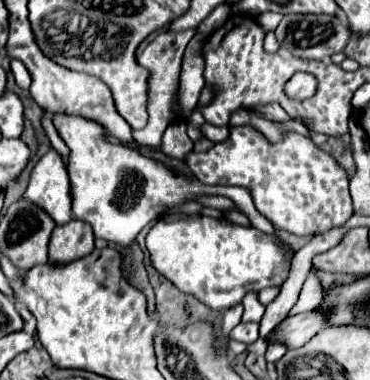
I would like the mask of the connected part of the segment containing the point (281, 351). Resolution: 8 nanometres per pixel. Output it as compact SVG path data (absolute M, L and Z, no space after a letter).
M267 339L265 359L267 359L269 363L277 363L277 361L285 355L285 351L287 351L287 345L285 345L285 343L269 343L269 339Z

